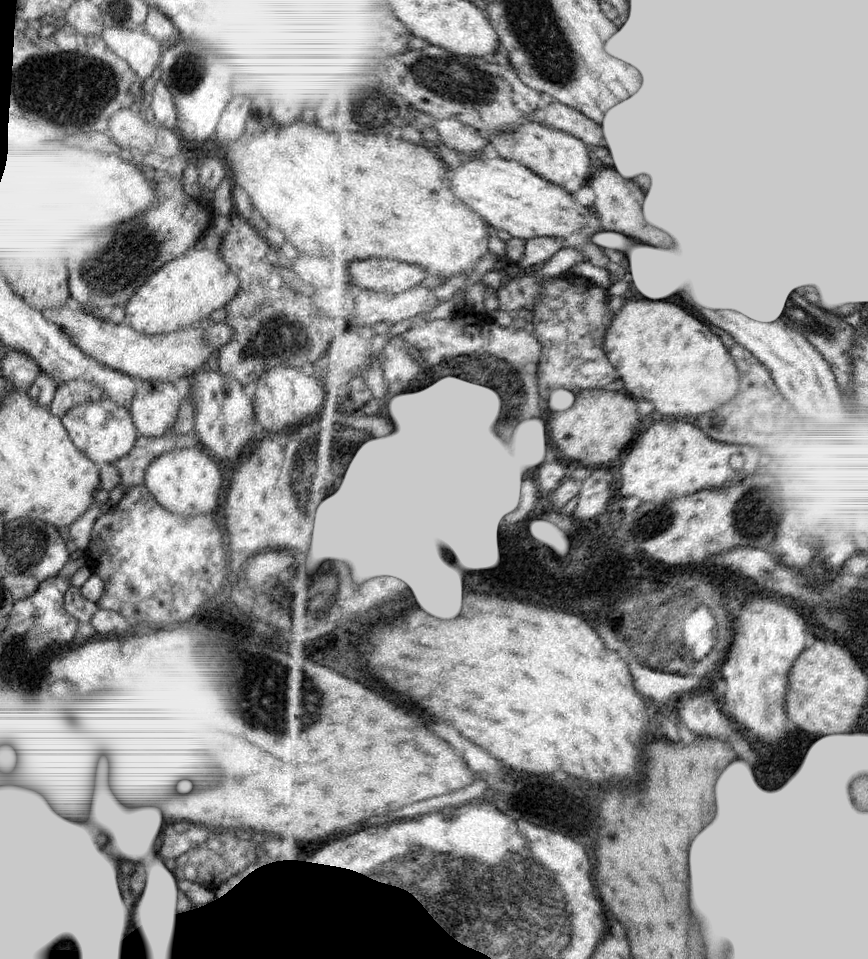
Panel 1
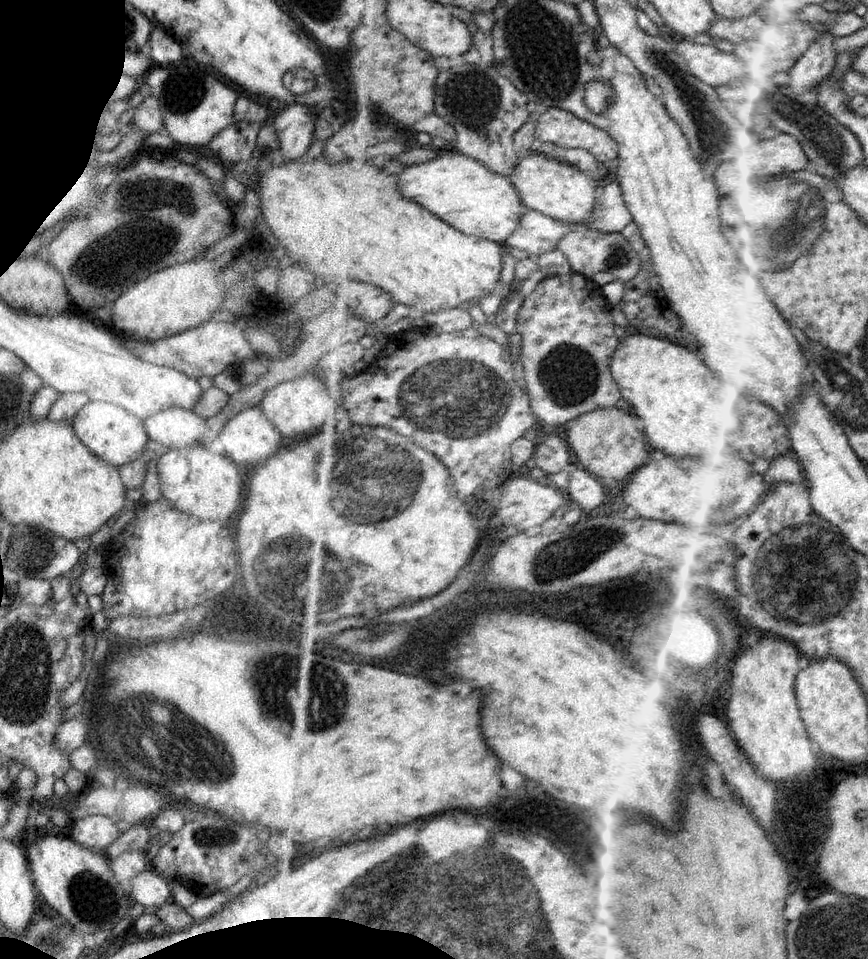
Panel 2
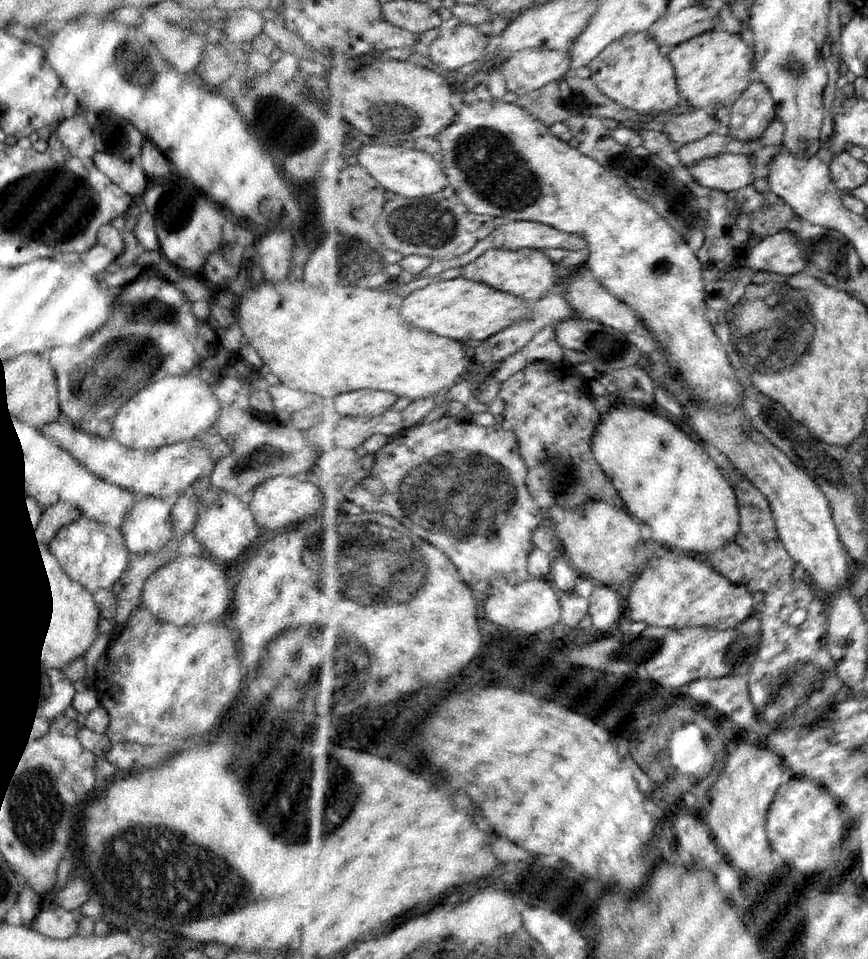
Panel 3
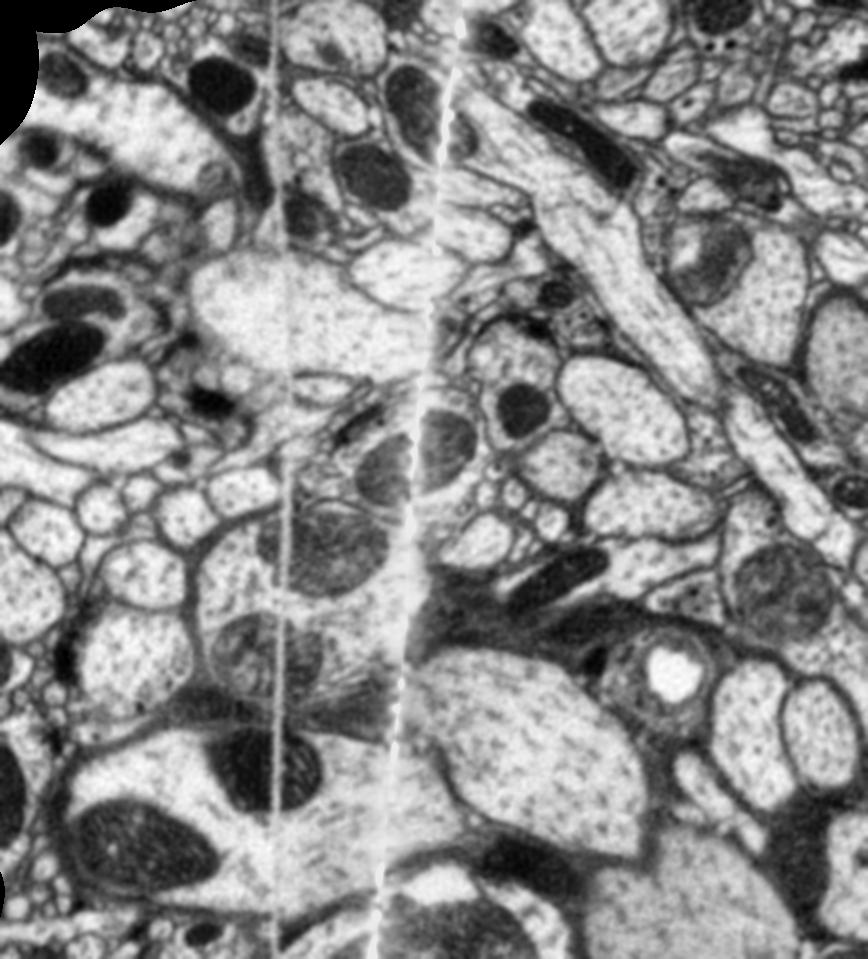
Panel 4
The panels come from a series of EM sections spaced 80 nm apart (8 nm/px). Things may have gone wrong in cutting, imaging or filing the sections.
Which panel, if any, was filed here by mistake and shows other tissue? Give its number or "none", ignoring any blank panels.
none

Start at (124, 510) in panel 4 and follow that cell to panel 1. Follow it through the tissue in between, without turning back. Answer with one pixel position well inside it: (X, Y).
(156, 406)

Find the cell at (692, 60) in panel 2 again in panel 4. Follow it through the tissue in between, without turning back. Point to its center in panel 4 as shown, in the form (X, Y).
(639, 118)

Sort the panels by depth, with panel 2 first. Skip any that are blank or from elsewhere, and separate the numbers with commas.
2, 4, 3, 1

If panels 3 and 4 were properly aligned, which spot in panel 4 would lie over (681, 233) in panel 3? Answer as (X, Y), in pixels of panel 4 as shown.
(613, 183)

